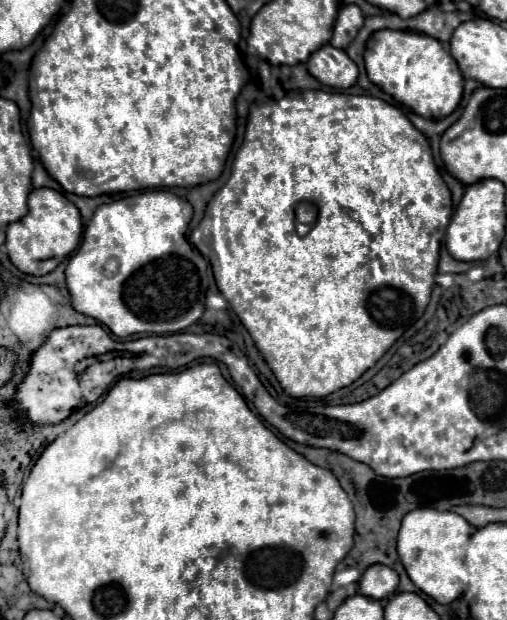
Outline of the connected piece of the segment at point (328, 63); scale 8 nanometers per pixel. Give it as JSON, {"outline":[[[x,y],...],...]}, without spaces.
{"outline":[[[325,44],[317,52],[313,52],[305,66],[311,76],[331,88],[345,90],[357,82],[355,62],[347,56],[345,50],[331,48],[331,44]]]}

